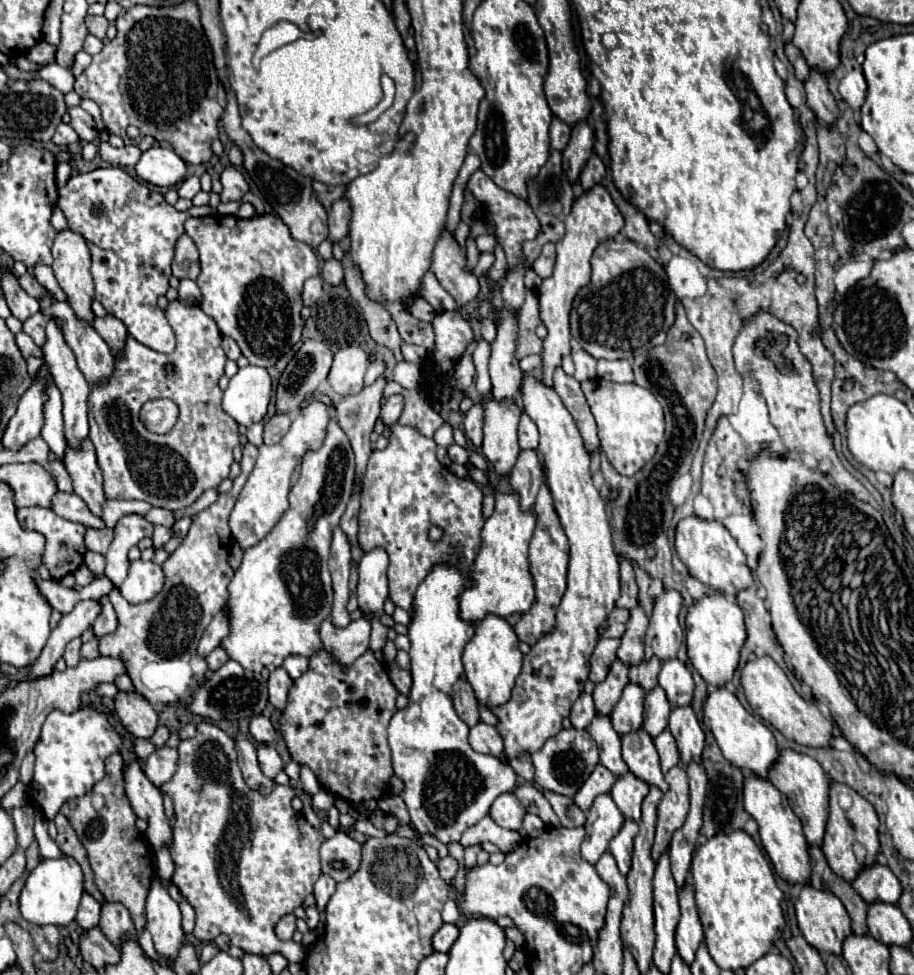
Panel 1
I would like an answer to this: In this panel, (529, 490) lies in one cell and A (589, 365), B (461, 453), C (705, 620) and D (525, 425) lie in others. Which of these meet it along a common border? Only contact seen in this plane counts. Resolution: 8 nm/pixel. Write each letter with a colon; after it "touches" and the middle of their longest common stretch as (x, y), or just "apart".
A: apart
B: apart
C: apart
D: touches (530, 449)

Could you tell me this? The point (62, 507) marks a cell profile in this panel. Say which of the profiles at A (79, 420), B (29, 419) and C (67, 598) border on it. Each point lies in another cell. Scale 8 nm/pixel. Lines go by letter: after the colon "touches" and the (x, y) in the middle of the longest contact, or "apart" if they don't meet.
A: apart
B: apart
C: apart

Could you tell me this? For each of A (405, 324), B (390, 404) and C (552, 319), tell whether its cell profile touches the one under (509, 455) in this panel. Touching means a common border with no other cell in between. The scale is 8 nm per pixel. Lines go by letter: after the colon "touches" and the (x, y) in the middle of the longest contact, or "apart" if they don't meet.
A: apart
B: apart
C: apart

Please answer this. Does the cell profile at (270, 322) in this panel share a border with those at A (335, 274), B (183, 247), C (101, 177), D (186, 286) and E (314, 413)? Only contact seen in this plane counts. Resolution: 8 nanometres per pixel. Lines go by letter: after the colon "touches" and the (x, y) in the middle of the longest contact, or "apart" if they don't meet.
A: touches (320, 269)
B: touches (198, 253)
C: touches (196, 217)
D: touches (200, 292)
E: apart

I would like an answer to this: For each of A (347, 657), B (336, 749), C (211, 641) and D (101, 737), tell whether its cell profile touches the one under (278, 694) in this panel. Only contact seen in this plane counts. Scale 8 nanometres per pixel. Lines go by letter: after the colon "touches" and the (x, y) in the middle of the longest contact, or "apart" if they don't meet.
A: apart
B: touches (287, 695)
C: apart
D: apart

